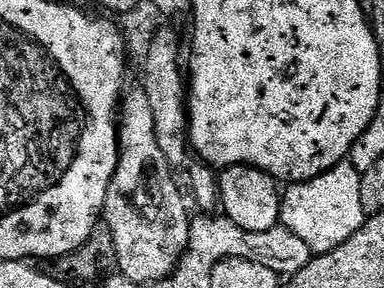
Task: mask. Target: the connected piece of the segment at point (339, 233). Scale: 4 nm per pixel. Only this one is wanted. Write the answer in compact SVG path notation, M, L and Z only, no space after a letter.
M347 160L312 180L287 185L282 196L281 225L296 232L315 255L332 252L355 234L368 217L364 204L360 204L362 176L363 173Z

